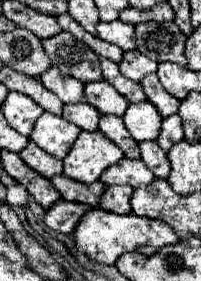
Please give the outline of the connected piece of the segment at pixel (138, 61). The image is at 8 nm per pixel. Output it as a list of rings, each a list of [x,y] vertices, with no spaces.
[[[133,49],[133,51],[123,53],[123,59],[121,59],[121,63],[119,63],[119,71],[121,71],[125,77],[133,79],[133,81],[141,81],[145,75],[157,71],[157,61],[145,57],[145,55],[141,55],[137,49]]]

